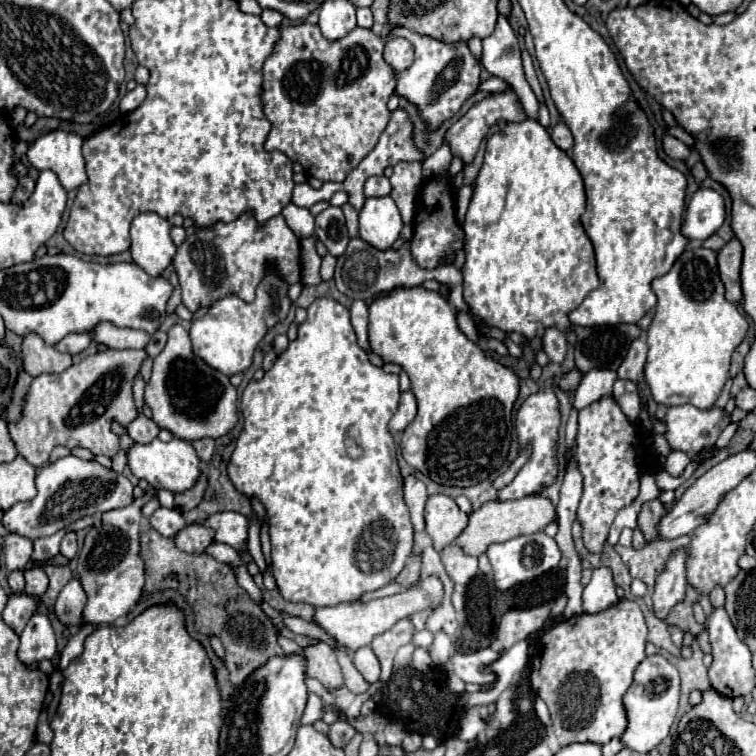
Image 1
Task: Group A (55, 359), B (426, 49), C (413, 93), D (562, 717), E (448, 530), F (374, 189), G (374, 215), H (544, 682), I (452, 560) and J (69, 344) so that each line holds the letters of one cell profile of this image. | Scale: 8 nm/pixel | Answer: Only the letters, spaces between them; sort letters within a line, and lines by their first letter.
A
B C
D H
E
F
G
I
J

